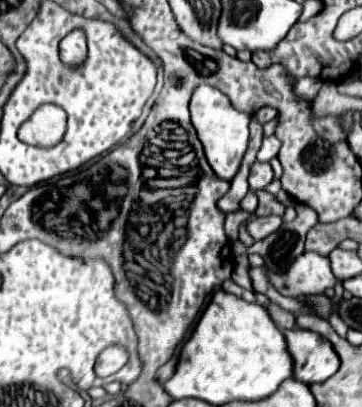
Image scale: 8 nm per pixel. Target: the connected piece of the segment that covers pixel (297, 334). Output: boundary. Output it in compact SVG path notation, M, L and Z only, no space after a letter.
M284 330L288 350L294 358L294 378L304 384L326 382L340 368L332 344L310 330Z

